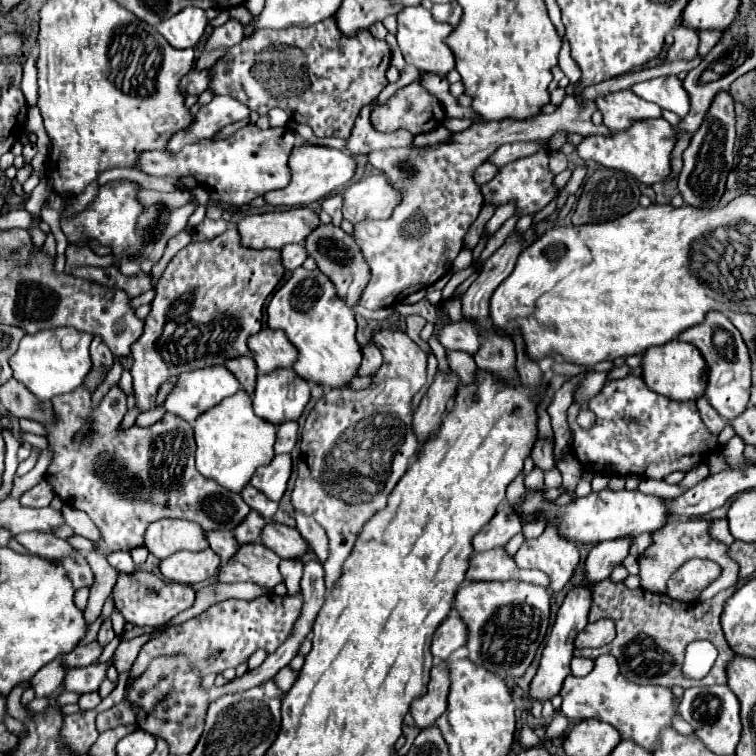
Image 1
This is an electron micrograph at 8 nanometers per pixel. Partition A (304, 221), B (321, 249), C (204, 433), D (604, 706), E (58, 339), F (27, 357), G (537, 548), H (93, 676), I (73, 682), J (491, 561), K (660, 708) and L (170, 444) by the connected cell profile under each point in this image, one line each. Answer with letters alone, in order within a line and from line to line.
A
B
C
D K
E F
G
H I
J
L

